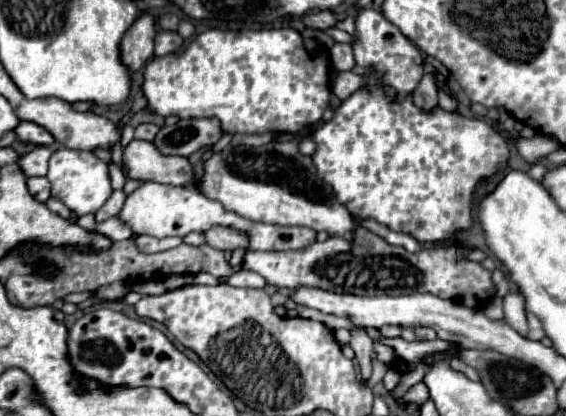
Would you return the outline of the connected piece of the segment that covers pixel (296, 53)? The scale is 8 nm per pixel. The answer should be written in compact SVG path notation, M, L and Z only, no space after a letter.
M261 28L261 30L205 30L201 32L187 48L169 56L153 56L143 72L141 92L147 100L147 108L157 116L179 116L179 118L217 118L221 122L223 132L227 134L263 134L263 132L301 132L305 128L315 128L321 122L323 112L331 102L331 78L333 66L329 58L329 48L315 38L305 38L291 28Z

